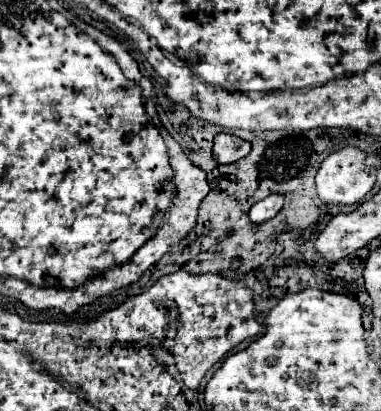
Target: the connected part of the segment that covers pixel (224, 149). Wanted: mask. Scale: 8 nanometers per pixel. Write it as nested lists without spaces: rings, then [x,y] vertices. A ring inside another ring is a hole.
[[[218,134],[214,138],[214,160],[218,164],[232,164],[244,158],[250,152],[250,142],[232,136],[232,134]]]

